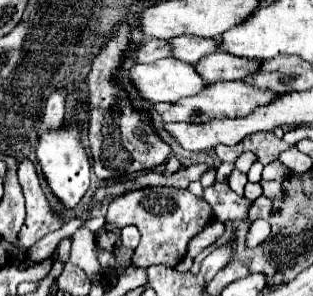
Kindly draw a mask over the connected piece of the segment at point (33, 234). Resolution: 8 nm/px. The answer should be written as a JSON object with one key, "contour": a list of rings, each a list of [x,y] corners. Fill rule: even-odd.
{"contour":[[[24,158],[18,167],[18,179],[24,192],[26,203],[26,222],[20,230],[20,250],[28,252],[34,242],[48,233],[62,227],[63,221],[56,210],[52,210],[46,198],[36,166],[30,158]]]}

